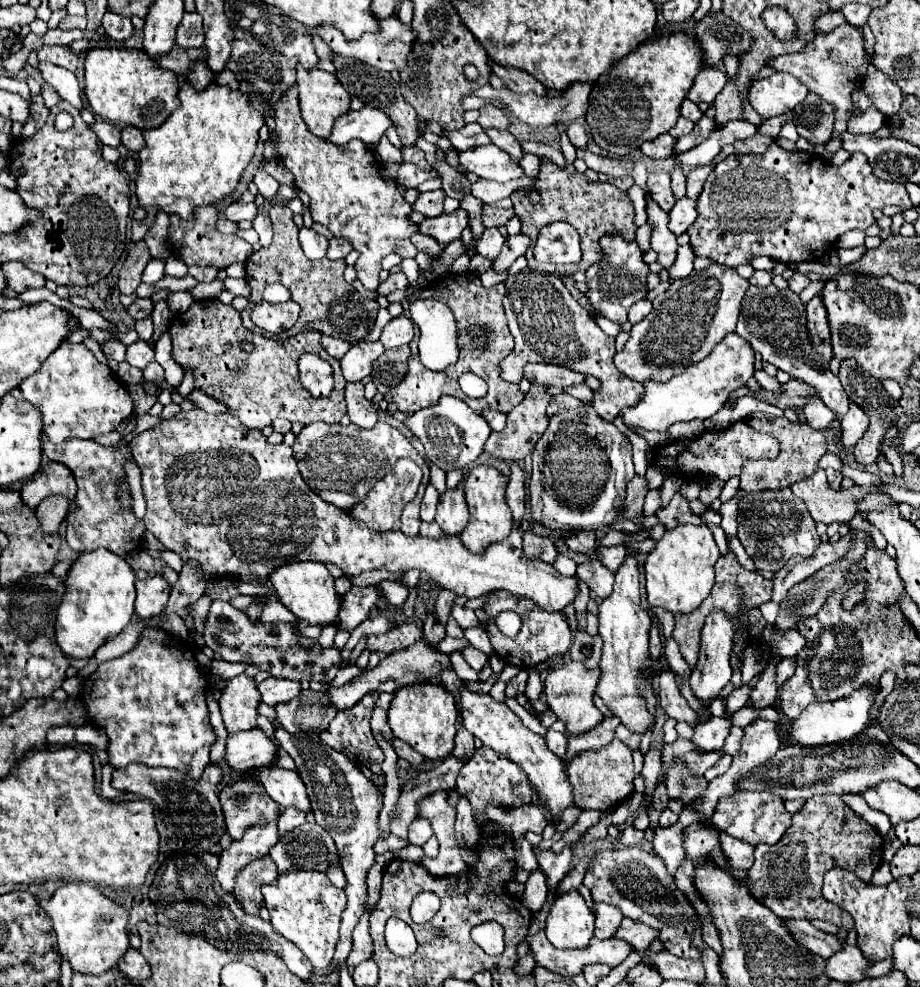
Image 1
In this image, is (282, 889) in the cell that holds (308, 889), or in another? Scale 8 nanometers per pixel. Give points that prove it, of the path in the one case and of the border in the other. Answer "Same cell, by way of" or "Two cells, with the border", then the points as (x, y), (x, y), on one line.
Same cell, by way of (295, 894)

